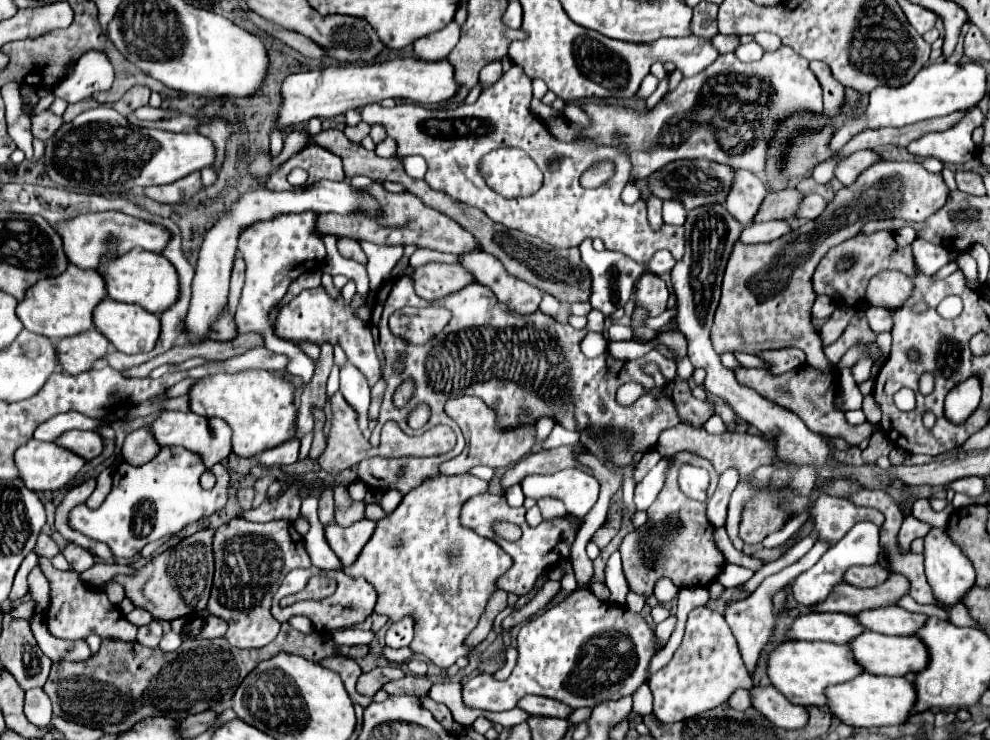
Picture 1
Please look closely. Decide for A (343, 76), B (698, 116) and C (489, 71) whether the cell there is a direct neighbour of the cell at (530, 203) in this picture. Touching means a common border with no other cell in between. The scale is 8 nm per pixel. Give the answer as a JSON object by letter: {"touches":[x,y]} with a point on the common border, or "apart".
{"A":{"touches":[412,101]},"B":{"touches":[592,143]},"C":{"touches":[495,81]}}

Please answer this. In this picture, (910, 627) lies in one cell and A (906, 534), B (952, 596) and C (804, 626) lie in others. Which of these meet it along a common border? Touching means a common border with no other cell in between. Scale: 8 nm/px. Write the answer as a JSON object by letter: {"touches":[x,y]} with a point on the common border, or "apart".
{"A":"apart","B":"apart","C":{"touches":[858,622]}}

